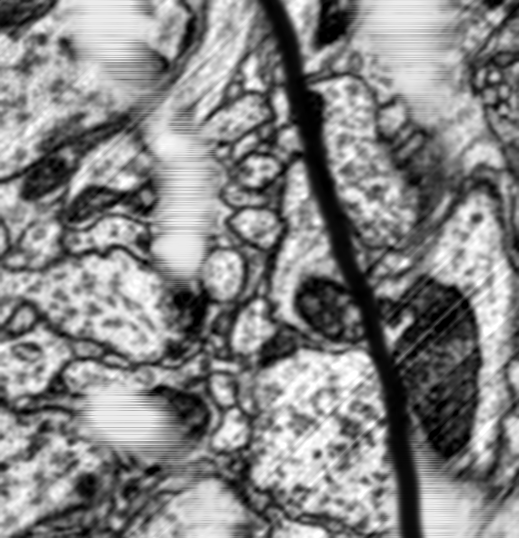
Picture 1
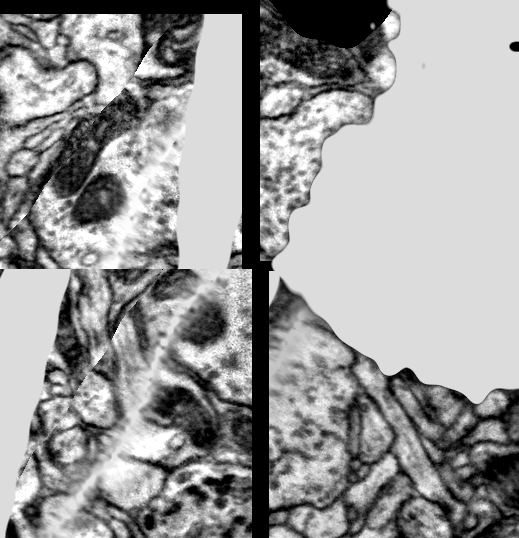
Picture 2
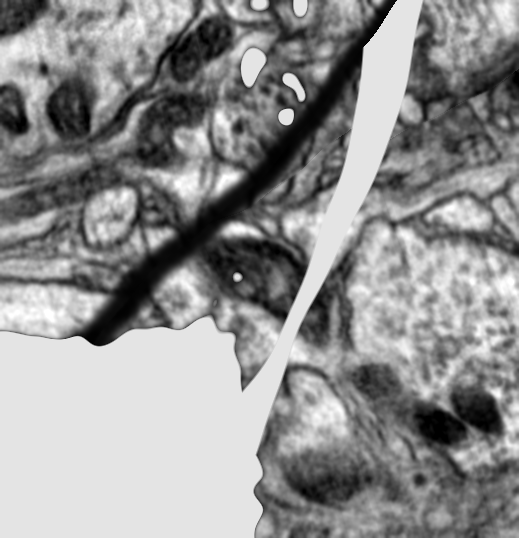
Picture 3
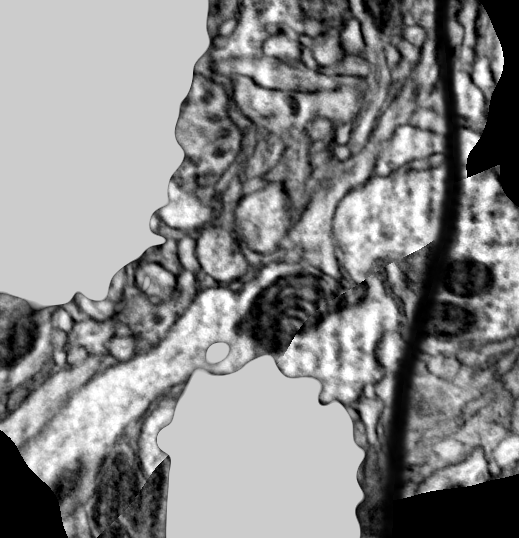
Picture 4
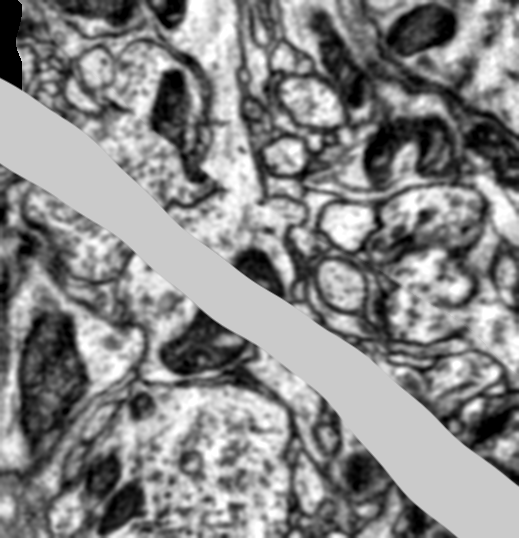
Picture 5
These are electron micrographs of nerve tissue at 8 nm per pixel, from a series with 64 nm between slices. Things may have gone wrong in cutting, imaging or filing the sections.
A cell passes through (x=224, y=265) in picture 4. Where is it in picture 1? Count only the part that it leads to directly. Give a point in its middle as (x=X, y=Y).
(x=259, y=226)

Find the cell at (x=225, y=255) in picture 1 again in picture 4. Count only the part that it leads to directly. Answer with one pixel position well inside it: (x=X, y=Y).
(x=268, y=208)

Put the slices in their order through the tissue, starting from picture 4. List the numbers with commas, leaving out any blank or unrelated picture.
4, 2, 3, 5, 1

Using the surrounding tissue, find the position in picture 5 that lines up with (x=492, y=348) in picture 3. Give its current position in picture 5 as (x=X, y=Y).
(x=198, y=503)

